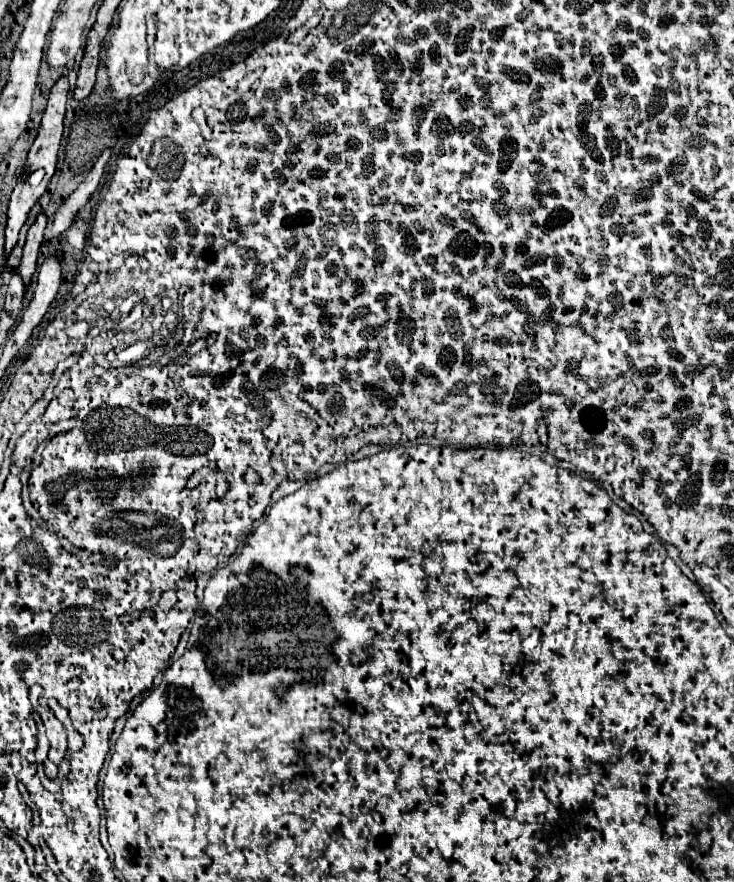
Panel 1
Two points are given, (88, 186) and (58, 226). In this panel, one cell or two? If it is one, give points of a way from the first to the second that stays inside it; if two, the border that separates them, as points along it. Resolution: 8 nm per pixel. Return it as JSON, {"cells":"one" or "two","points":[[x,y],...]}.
{"cells":"one","points":[[70,206]]}

